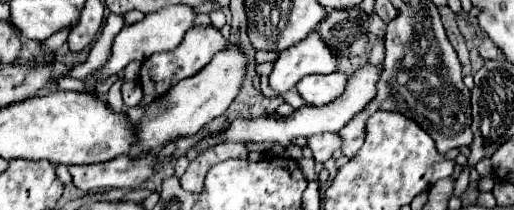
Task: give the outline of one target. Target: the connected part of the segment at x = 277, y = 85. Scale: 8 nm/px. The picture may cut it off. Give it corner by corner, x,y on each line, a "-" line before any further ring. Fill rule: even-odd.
310,33
310,37
304,41
280,53
270,73
270,89
276,93
286,93
302,77
330,71
336,71
336,57
330,53
330,49
326,49
324,41
316,33

